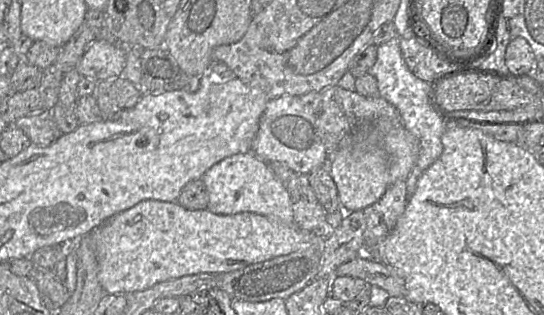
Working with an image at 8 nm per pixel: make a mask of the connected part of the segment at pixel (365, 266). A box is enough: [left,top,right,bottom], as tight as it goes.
[335,254,405,297]

